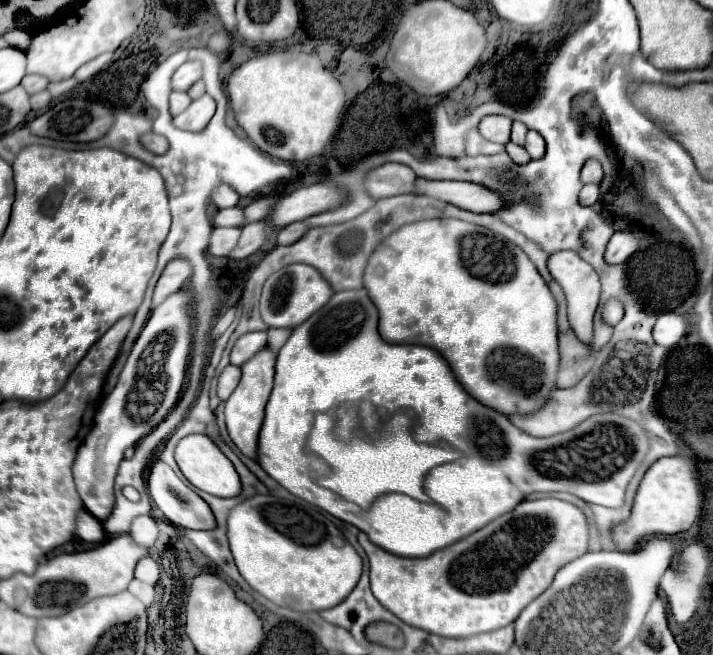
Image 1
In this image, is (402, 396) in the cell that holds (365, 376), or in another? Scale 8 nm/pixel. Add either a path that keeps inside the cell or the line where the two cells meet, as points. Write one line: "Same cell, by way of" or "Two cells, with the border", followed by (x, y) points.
Same cell, by way of (374, 370), (403, 388), (407, 392)

